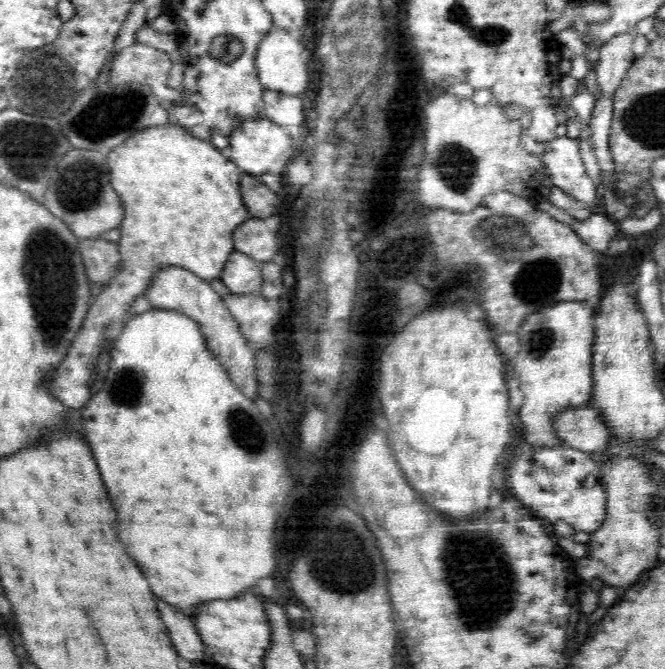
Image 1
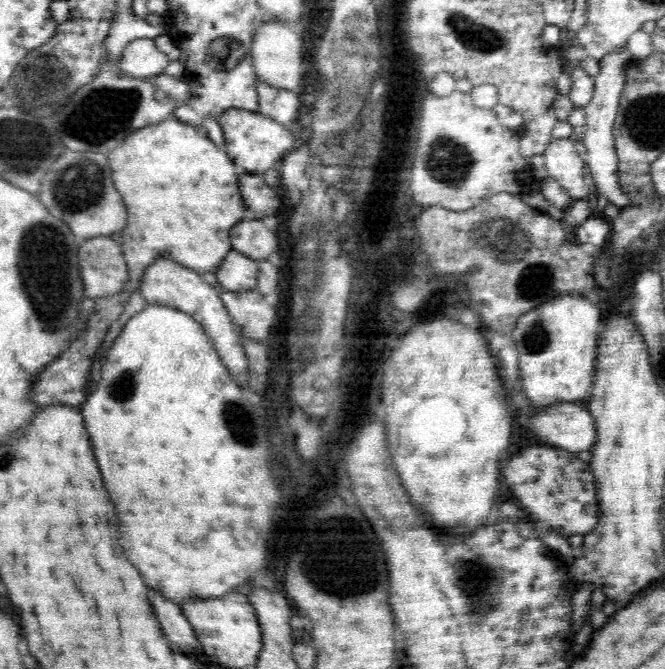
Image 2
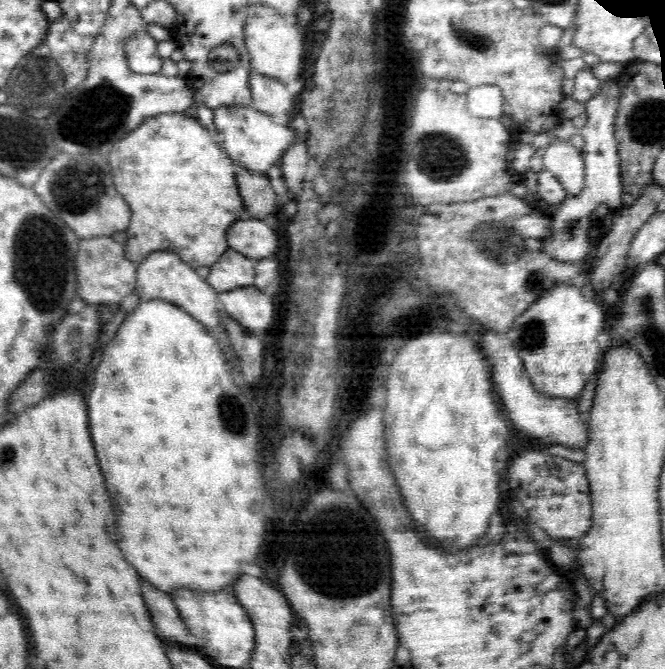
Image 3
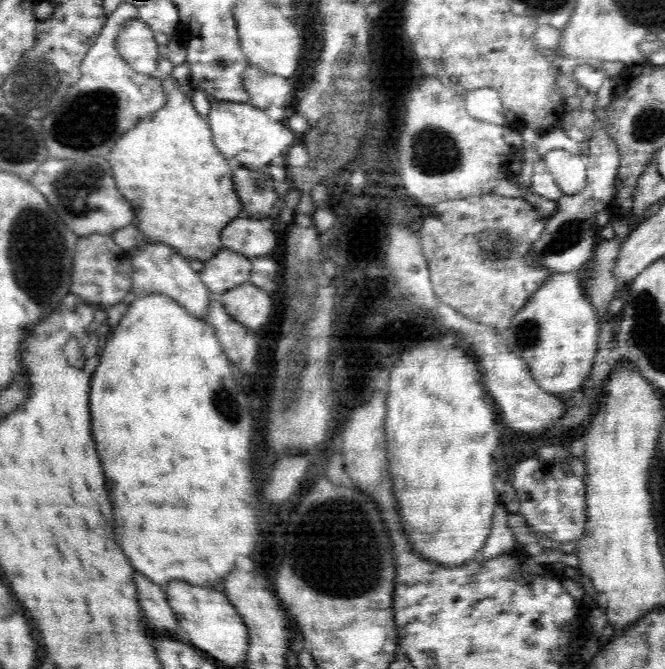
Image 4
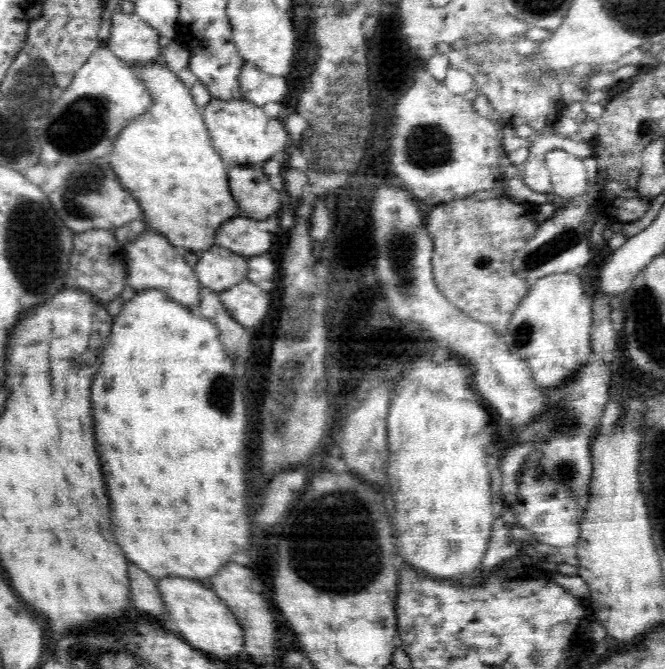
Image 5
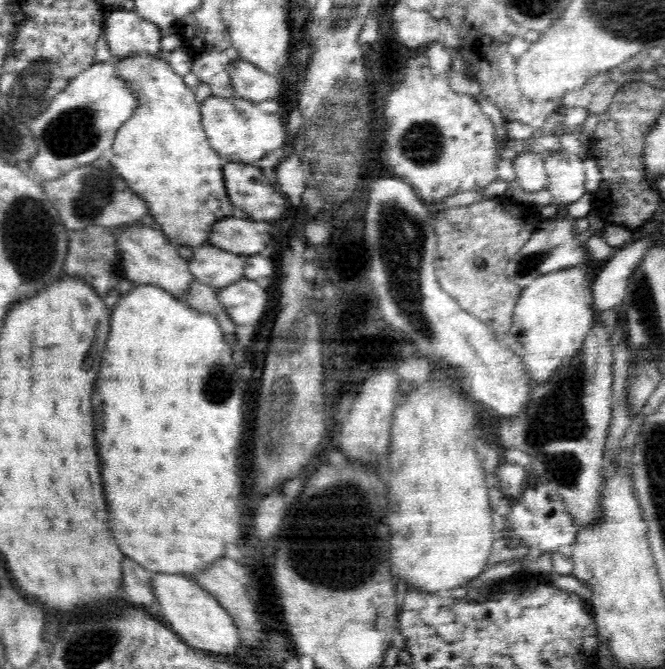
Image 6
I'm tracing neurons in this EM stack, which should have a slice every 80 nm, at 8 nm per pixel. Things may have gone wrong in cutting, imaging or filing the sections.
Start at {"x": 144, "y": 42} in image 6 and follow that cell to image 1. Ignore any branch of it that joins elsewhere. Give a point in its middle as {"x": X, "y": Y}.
{"x": 139, "y": 64}

